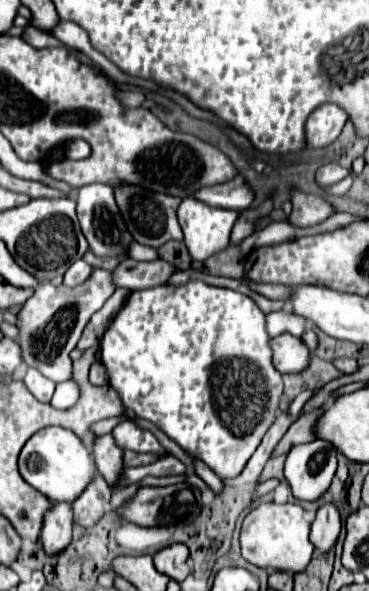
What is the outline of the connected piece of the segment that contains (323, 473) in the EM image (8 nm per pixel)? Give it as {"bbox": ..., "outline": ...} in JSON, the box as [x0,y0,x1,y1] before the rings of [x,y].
{"bbox":[284,441,336,501],"outline":[[[326,441],[294,447],[284,465],[284,477],[296,501],[318,501],[336,473],[336,449]]]}

